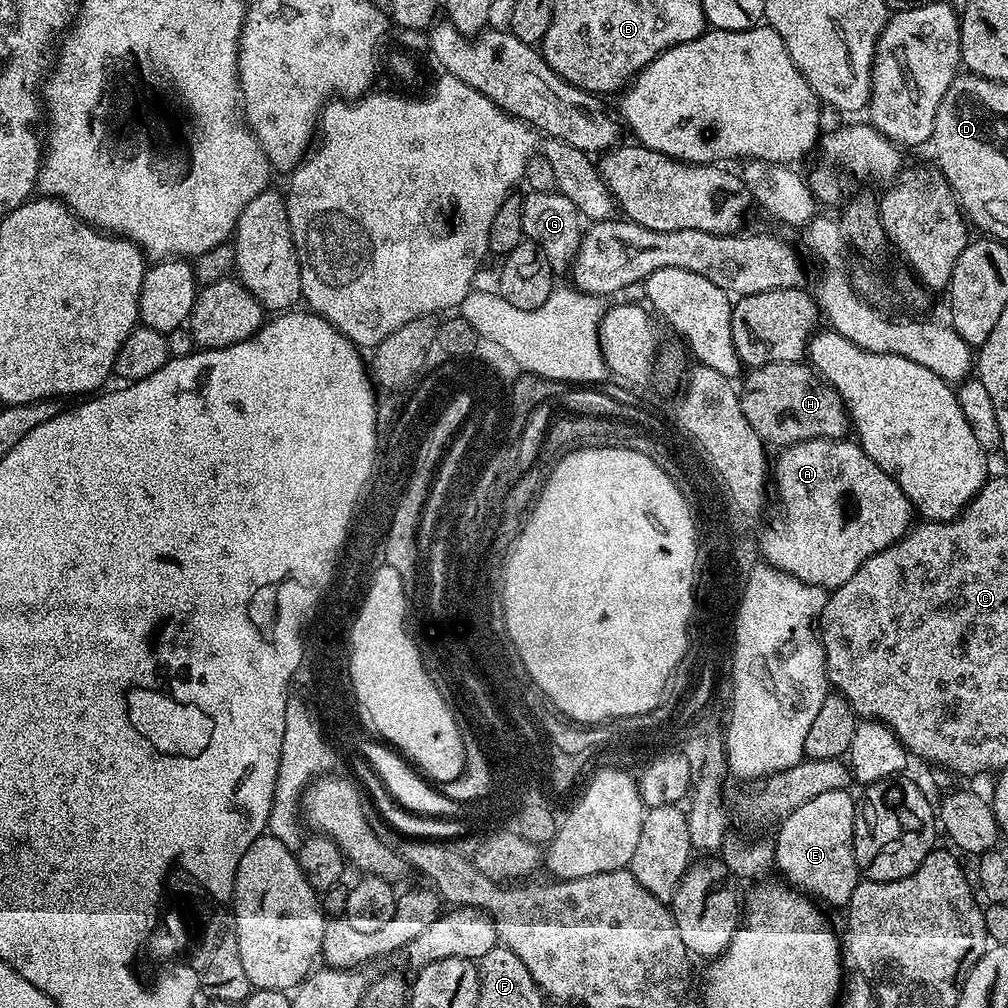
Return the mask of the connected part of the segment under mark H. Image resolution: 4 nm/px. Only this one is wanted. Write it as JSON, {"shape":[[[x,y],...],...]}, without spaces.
{"shape":[[[807,363],[767,364],[753,368],[747,374],[748,377],[743,377],[744,385],[741,383],[738,388],[740,409],[746,422],[750,422],[760,439],[769,445],[787,446],[807,440],[842,440],[849,435],[850,421],[844,408],[844,399],[826,381],[820,379]]]}

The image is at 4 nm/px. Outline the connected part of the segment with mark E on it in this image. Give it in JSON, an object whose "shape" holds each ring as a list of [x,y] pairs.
{"shape":[[[842,788],[826,790],[826,794],[802,802],[798,810],[779,821],[774,839],[774,864],[785,876],[781,877],[809,898],[840,906],[847,905],[850,894],[854,894],[854,886],[862,879],[852,849],[858,804],[855,799],[852,801],[850,793]]]}

